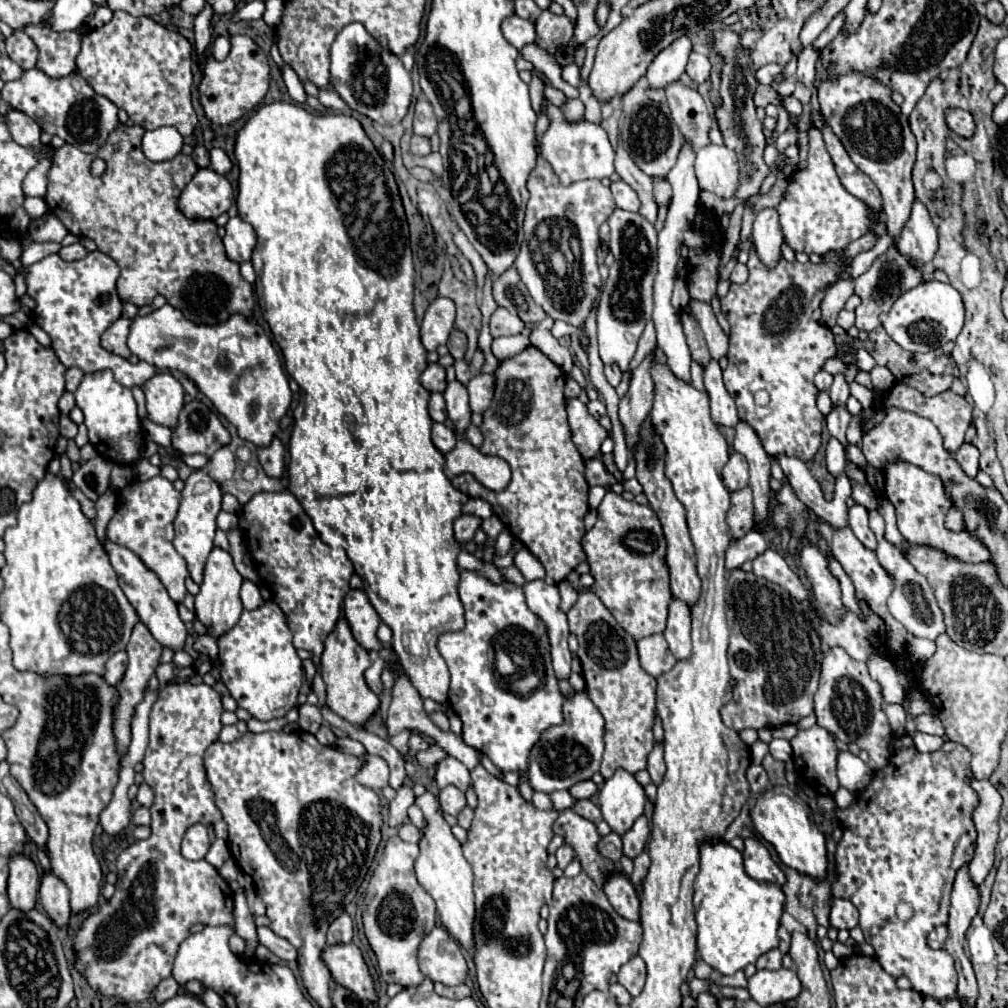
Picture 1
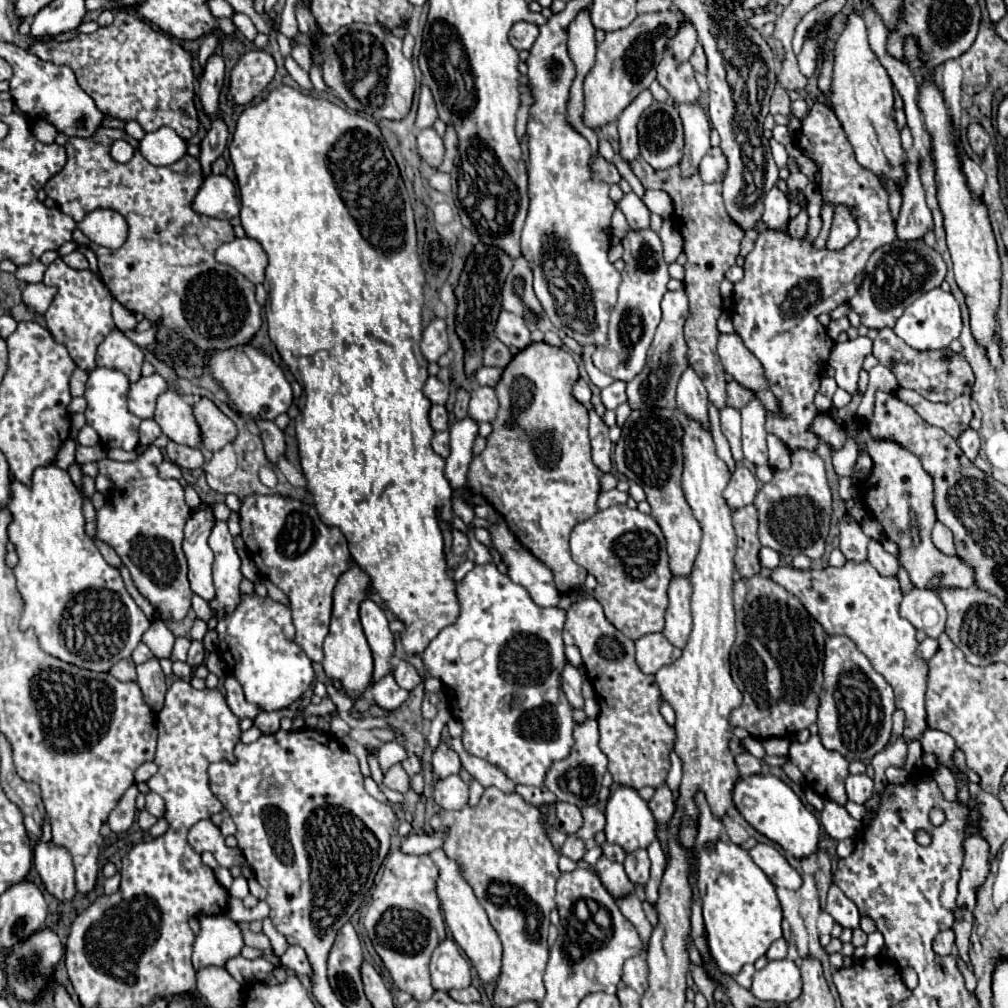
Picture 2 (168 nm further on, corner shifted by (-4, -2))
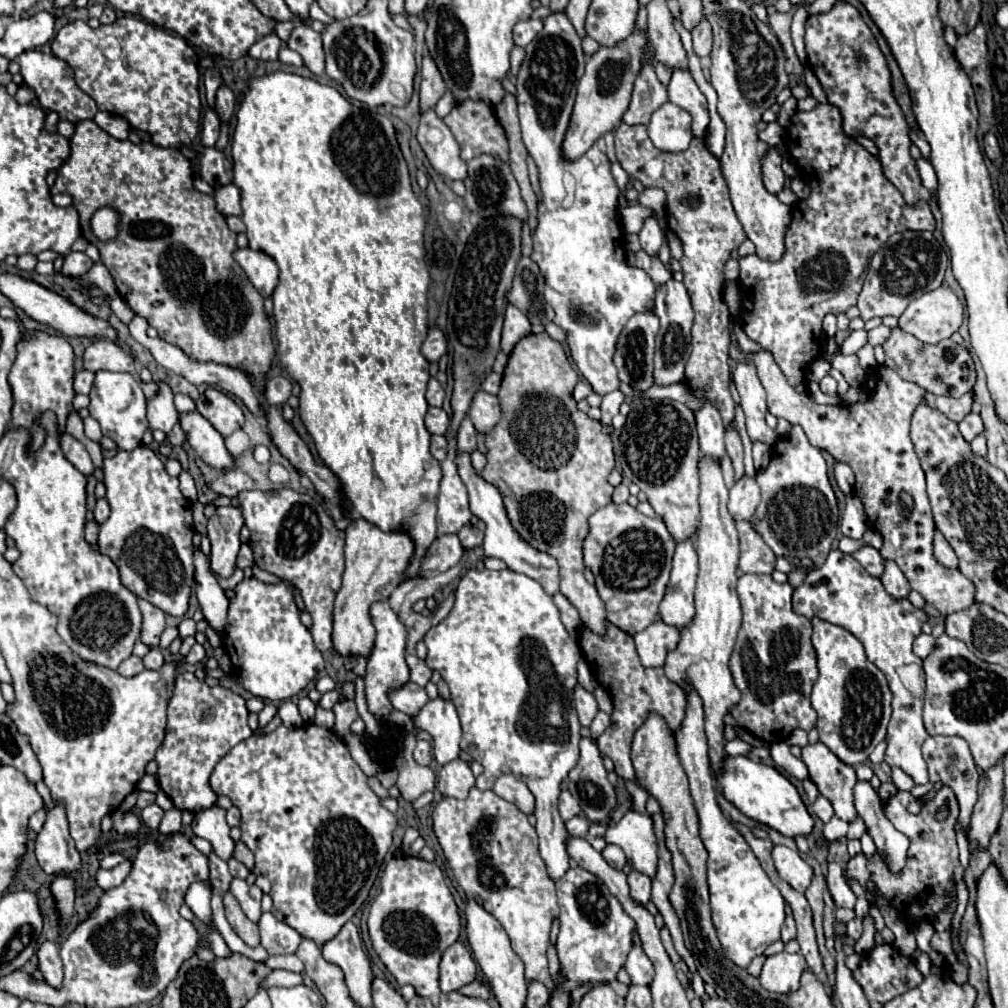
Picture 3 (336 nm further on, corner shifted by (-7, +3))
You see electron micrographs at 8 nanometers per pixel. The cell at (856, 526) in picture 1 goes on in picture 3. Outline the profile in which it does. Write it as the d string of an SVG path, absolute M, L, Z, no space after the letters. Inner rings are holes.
M884 559L884 573L882 573L880 581L882 581L882 585L886 587L886 591L888 591L892 597L896 597L896 599L906 597L908 591L910 591L908 579L906 579L904 573L896 567L894 561Z

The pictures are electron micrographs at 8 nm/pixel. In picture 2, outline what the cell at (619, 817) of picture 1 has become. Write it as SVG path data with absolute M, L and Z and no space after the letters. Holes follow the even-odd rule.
M619 786L611 792L607 802L605 836L609 844L619 844L625 852L649 848L655 838L655 820L647 802L639 798L637 790Z

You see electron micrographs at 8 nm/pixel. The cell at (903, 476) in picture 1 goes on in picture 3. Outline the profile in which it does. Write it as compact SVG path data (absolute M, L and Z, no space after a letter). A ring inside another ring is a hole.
M730 343L730 359L736 363L752 363L756 367L758 379L768 393L768 411L774 417L786 419L790 425L800 425L814 447L828 451L836 461L852 467L856 475L854 493L860 497L872 527L884 537L880 553L886 559L896 561L902 573L906 571L904 575L910 587L942 615L972 605L976 593L974 583L962 575L960 569L950 569L938 563L932 551L932 535L936 527L926 495L926 477L908 435L910 417L924 401L924 389L900 379L896 371L882 365L874 373L876 389L866 403L818 405L808 395L796 393L788 385L784 373L768 351L744 351L738 343Z

